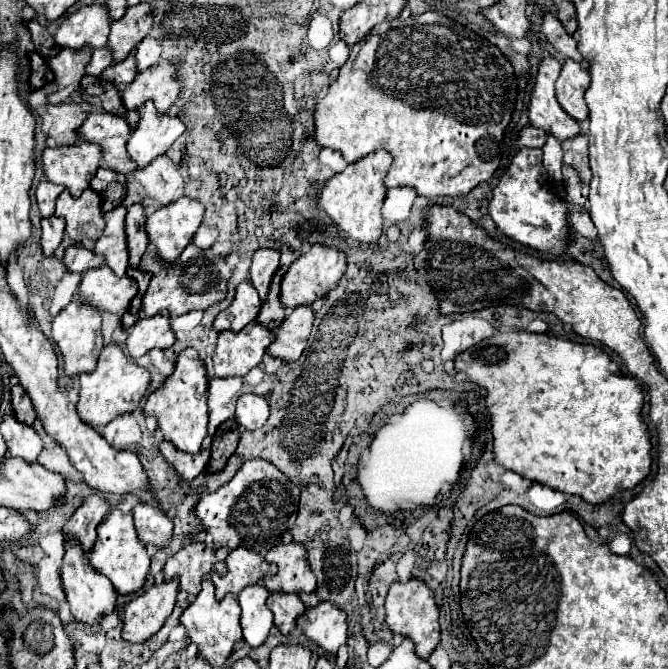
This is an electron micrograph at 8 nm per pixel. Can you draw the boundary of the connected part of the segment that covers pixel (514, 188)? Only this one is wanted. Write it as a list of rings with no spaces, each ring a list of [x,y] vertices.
[[[518,148],[512,156],[508,168],[498,180],[498,186],[492,192],[488,212],[502,234],[508,238],[552,254],[562,254],[568,236],[566,222],[566,202],[562,202],[556,192],[552,192],[552,180],[542,166],[540,148]]]

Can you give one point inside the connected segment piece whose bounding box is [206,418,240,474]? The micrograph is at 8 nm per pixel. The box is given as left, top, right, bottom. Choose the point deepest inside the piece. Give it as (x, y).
(224, 442)

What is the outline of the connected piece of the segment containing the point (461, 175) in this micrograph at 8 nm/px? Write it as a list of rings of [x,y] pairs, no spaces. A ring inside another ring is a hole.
[[[424,12],[420,16],[410,16],[410,18],[394,18],[390,22],[382,22],[378,32],[370,32],[360,46],[360,52],[356,60],[340,68],[340,76],[330,84],[328,94],[316,102],[314,108],[314,140],[322,148],[332,148],[344,156],[344,160],[356,162],[364,158],[368,152],[376,150],[386,150],[394,160],[392,166],[384,178],[386,188],[394,186],[410,186],[418,192],[418,196],[434,198],[434,196],[466,196],[474,186],[480,182],[486,182],[498,168],[500,168],[500,138],[504,140],[504,130],[510,124],[510,116],[514,110],[514,100],[516,100],[516,76],[510,66],[510,62],[504,58],[504,54],[490,42],[486,36],[484,28],[486,20],[480,12],[468,12],[468,16],[460,14],[460,20],[452,20],[452,32],[450,32],[450,18],[442,16],[438,12]]]

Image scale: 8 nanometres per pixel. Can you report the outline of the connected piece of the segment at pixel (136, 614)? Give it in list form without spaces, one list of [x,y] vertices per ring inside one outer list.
[[[170,580],[162,582],[160,586],[152,586],[146,594],[126,604],[122,618],[124,640],[132,644],[142,644],[152,638],[170,616],[176,602],[176,592],[178,582]]]

